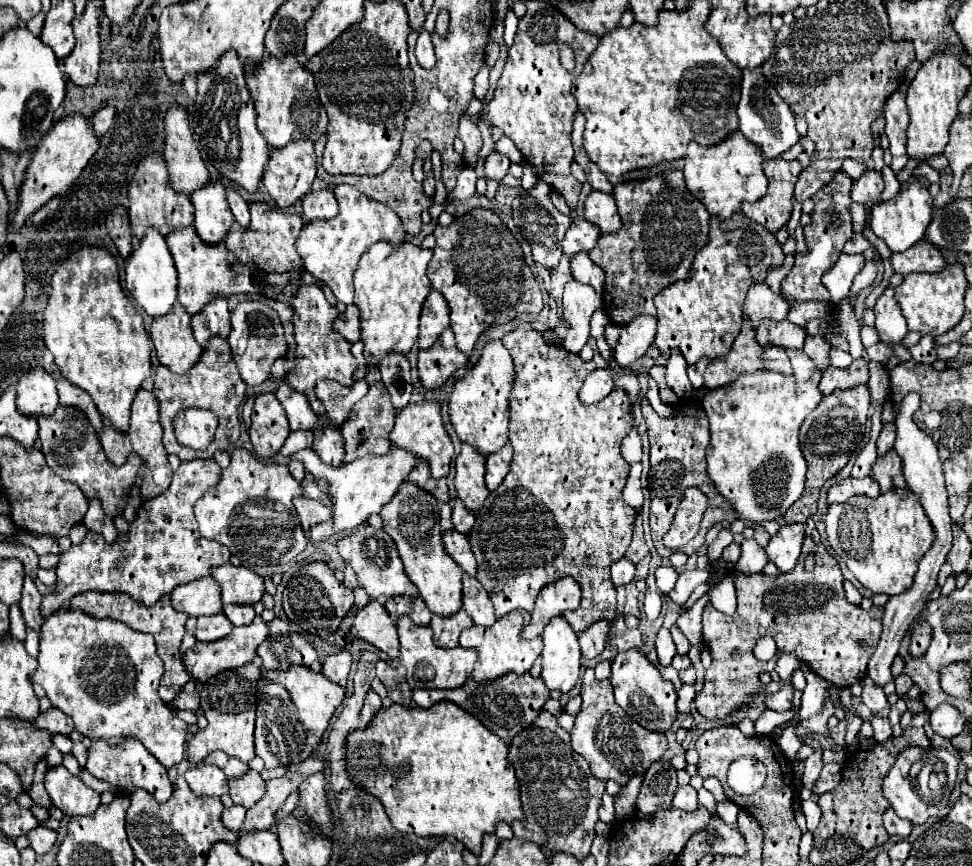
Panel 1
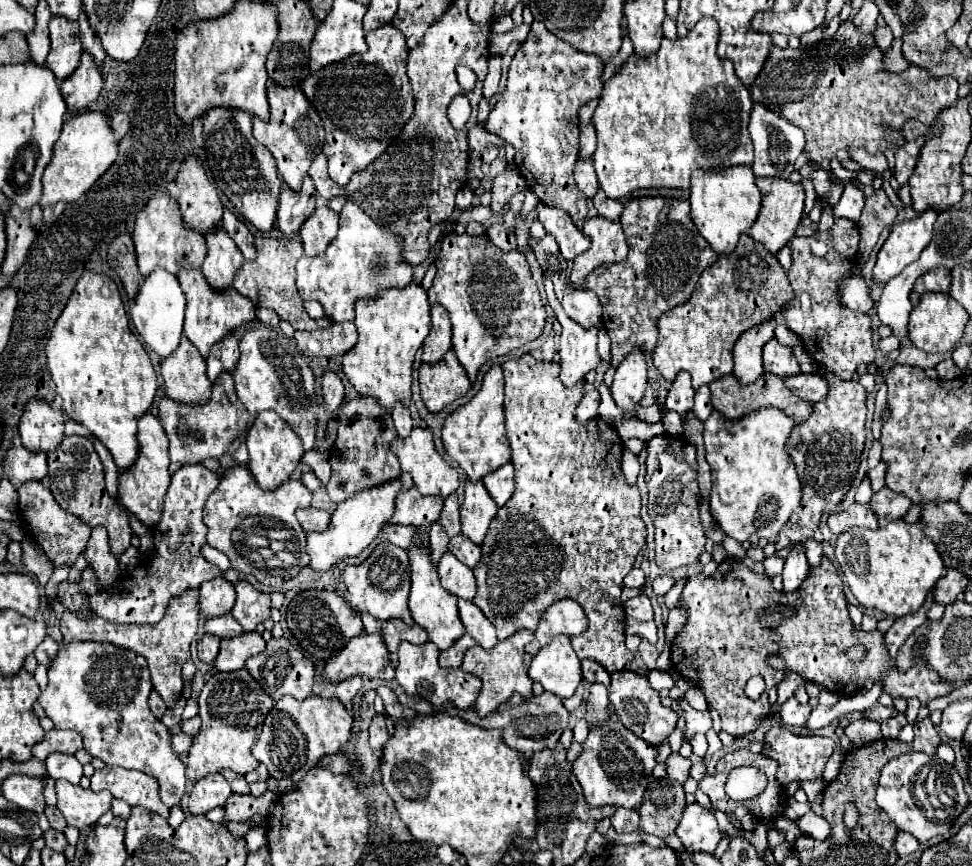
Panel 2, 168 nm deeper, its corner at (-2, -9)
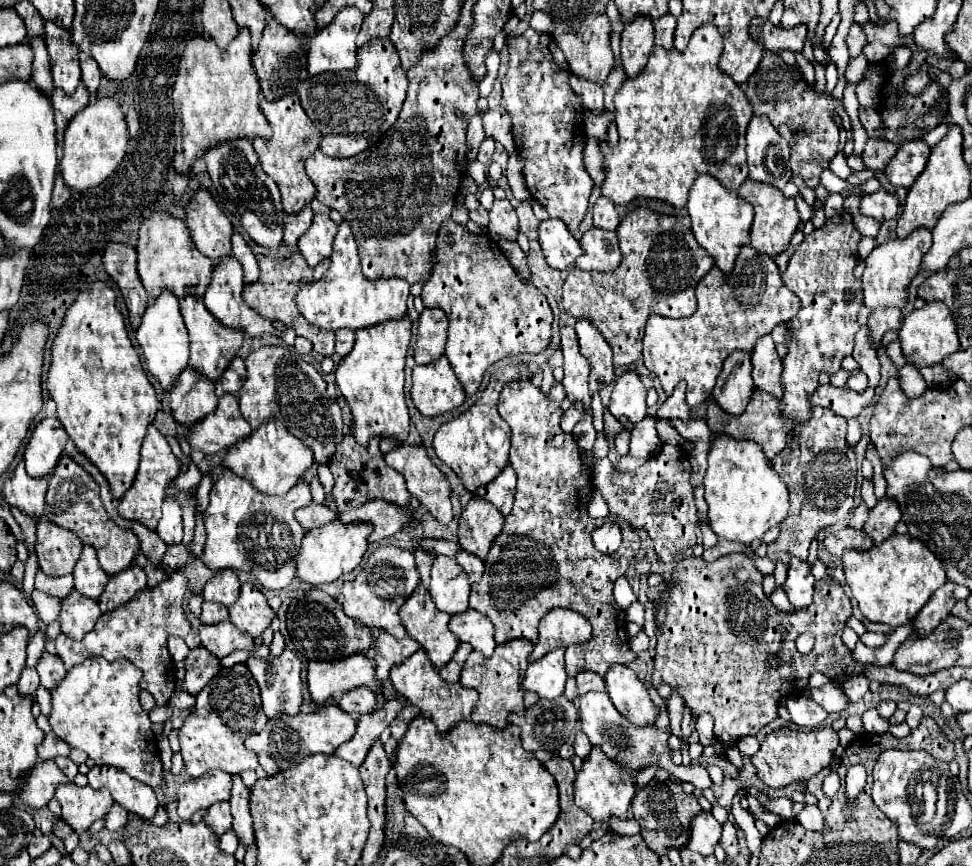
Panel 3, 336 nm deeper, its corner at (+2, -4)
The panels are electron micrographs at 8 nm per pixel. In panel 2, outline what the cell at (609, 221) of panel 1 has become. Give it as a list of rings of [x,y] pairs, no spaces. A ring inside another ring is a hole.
[[[595,216],[585,220],[583,234],[589,236],[591,246],[579,258],[573,260],[571,282],[575,288],[581,286],[585,276],[601,264],[615,264],[627,258],[627,240],[619,222]]]

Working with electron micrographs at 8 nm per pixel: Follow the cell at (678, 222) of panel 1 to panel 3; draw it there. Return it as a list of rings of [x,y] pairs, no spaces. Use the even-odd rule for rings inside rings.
[[[637,207],[629,215],[625,215],[617,227],[617,237],[621,245],[621,265],[613,273],[595,273],[595,271],[581,271],[573,267],[563,285],[563,307],[573,317],[583,317],[591,321],[607,339],[613,349],[613,363],[617,367],[627,367],[641,359],[641,345],[645,333],[645,321],[649,313],[659,313],[667,317],[689,317],[697,309],[695,299],[695,285],[707,271],[715,265],[713,257],[701,249],[691,233],[689,217],[681,215],[663,215],[655,213],[647,207]]]

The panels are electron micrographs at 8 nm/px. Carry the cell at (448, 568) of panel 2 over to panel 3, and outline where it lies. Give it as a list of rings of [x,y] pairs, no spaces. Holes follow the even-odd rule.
[[[435,557],[429,591],[435,605],[449,615],[469,609],[469,577],[465,577],[463,567],[453,557]]]

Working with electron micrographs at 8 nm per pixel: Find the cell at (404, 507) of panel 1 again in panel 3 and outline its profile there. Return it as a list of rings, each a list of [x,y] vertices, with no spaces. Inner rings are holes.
[[[419,583],[413,595],[403,603],[399,615],[407,635],[419,641],[435,667],[443,667],[455,653],[459,641],[453,637],[453,631],[449,631],[449,613],[441,613],[433,605],[423,583]]]

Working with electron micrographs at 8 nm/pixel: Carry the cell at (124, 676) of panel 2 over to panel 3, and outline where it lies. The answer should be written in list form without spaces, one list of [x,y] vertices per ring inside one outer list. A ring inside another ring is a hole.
[[[89,657],[67,671],[61,683],[51,689],[49,723],[53,733],[72,748],[85,751],[97,765],[123,767],[131,777],[151,789],[165,787],[165,771],[155,745],[151,721],[139,703],[141,669],[131,661],[105,661]]]

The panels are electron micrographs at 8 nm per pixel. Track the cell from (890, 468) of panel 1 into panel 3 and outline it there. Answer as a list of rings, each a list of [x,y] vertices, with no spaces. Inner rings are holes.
[[[881,497],[877,505],[869,509],[869,519],[863,529],[873,537],[873,543],[879,545],[895,531],[899,519],[901,519],[899,505],[891,497]]]

